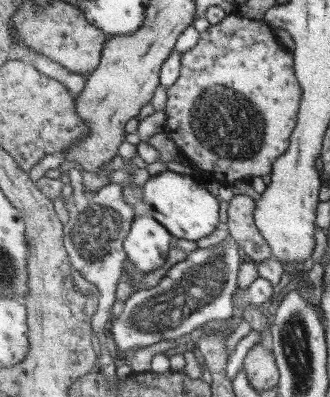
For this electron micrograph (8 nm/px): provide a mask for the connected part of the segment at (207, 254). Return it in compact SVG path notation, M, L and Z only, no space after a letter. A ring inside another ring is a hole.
M228 235L222 242L217 246L210 246L209 248L196 248L187 254L187 258L177 264L174 264L169 271L163 276L161 281L157 286L153 288L148 288L147 290L136 290L130 297L125 301L122 313L116 317L116 321L112 323L112 326L107 329L107 332L111 332L111 337L113 338L115 345L118 349L118 357L120 353L125 351L130 352L132 349L138 351L140 348L150 347L160 343L162 341L175 340L183 335L195 334L198 332L202 326L210 323L216 322L216 320L232 320L234 311L236 311L235 295L239 293L238 291L238 271L240 271L240 265L242 265L242 257L240 257L240 246L239 243L234 239L234 236Z

